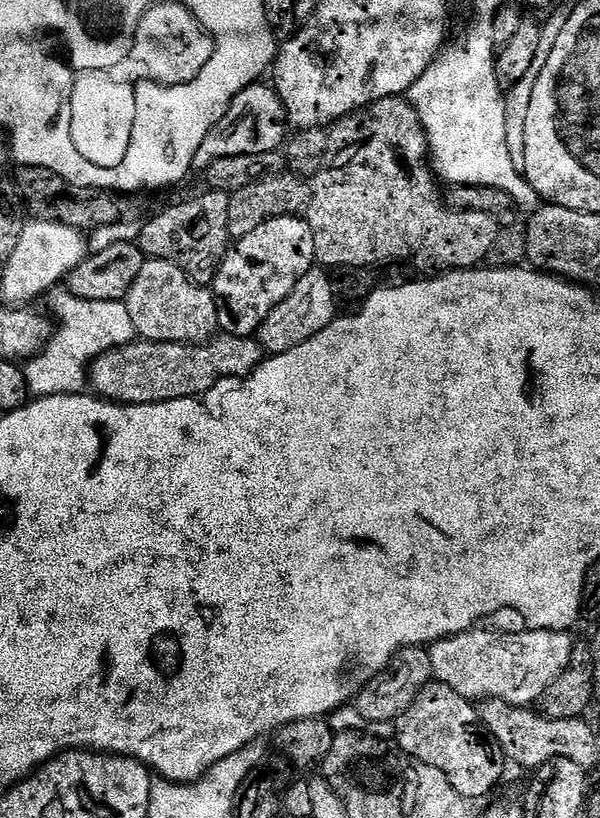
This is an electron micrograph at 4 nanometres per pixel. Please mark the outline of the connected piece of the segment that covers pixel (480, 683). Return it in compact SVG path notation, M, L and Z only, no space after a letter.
M477 626L468 629L466 632L460 632L456 636L448 636L444 640L438 640L431 645L430 651L432 653L432 673L435 679L441 684L450 686L454 690L458 690L458 694L462 694L467 700L473 702L483 702L485 700L502 700L511 704L523 705L527 696L539 697L541 694L550 690L550 686L554 686L556 677L558 675L558 667L556 668L556 640L558 640L557 633L545 632L543 630L523 630L524 632L491 632L490 629L484 628L488 626Z

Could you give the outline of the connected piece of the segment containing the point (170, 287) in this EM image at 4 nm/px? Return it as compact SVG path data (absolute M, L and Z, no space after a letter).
M150 258L145 261L143 274L134 289L135 311L140 311L142 328L148 331L148 340L165 340L175 344L195 344L219 337L226 328L226 308L221 297L203 288L199 279L193 278L175 260Z

